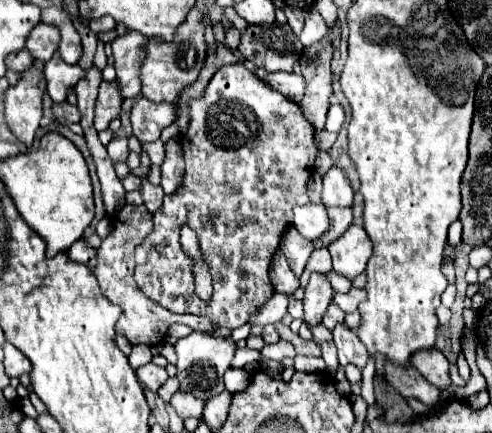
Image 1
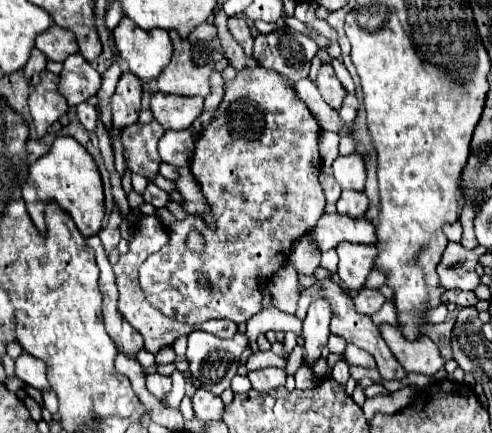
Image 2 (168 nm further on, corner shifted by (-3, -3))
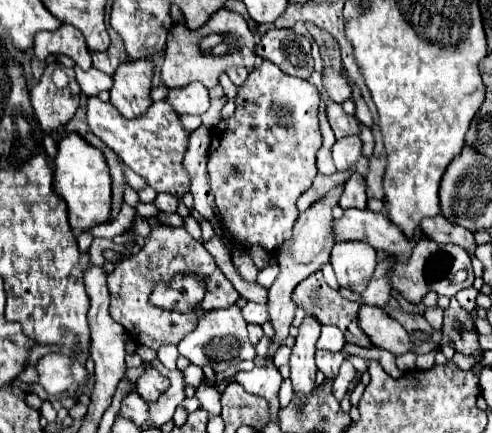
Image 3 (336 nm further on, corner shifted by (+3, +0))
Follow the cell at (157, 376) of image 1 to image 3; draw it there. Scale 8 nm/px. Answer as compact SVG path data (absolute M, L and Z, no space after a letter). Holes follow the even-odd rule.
M148 368L148 370L138 378L138 382L136 382L136 392L138 392L146 402L158 400L160 394L164 394L166 390L168 390L168 380L166 380L160 372L156 372L156 370L152 370L152 368Z

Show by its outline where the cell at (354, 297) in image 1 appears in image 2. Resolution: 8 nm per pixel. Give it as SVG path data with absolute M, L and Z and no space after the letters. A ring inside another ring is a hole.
M362 289L362 291L358 291L356 297L354 297L354 309L356 309L358 313L372 315L372 313L376 313L376 311L382 307L384 301L386 301L386 299L384 299L384 295L382 295L378 289Z

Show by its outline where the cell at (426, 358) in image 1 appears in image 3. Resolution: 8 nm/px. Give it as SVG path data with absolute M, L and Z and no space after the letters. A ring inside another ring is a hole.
M362 304L360 328L364 328L364 334L372 340L372 346L384 348L394 356L412 350L412 342L406 330L394 318L390 318L384 308Z

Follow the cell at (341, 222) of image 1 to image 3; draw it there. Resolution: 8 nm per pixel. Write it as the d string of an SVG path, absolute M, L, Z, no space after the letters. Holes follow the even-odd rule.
M354 172L350 176L350 180L344 186L342 198L340 198L340 208L358 208L364 210L366 208L366 180L362 174Z

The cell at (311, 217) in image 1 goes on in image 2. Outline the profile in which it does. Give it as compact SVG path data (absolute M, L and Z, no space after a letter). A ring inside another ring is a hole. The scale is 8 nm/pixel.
M324 213L316 227L312 229L312 237L318 243L320 251L328 251L334 249L338 243L342 241L350 241L350 243L376 243L376 233L374 233L374 225L366 219L352 219L348 215L328 215Z

